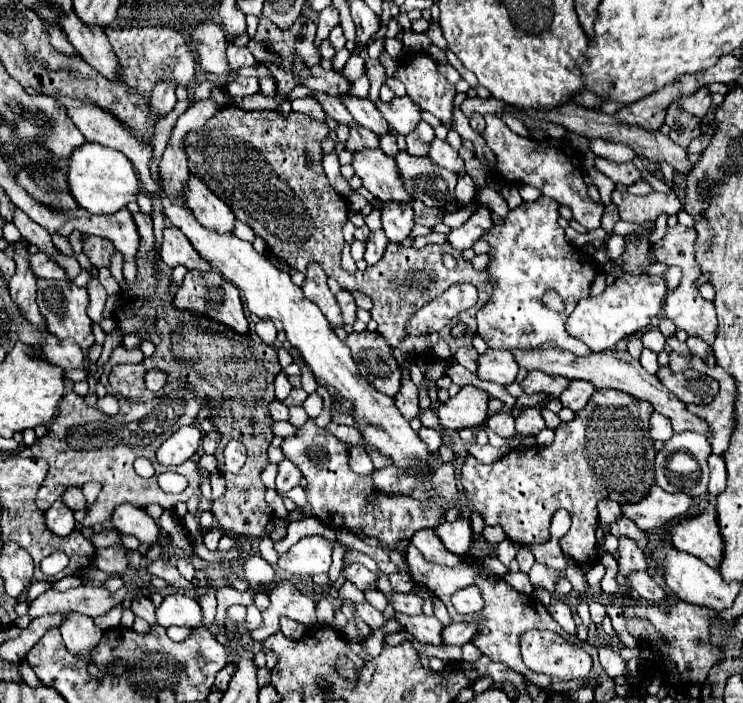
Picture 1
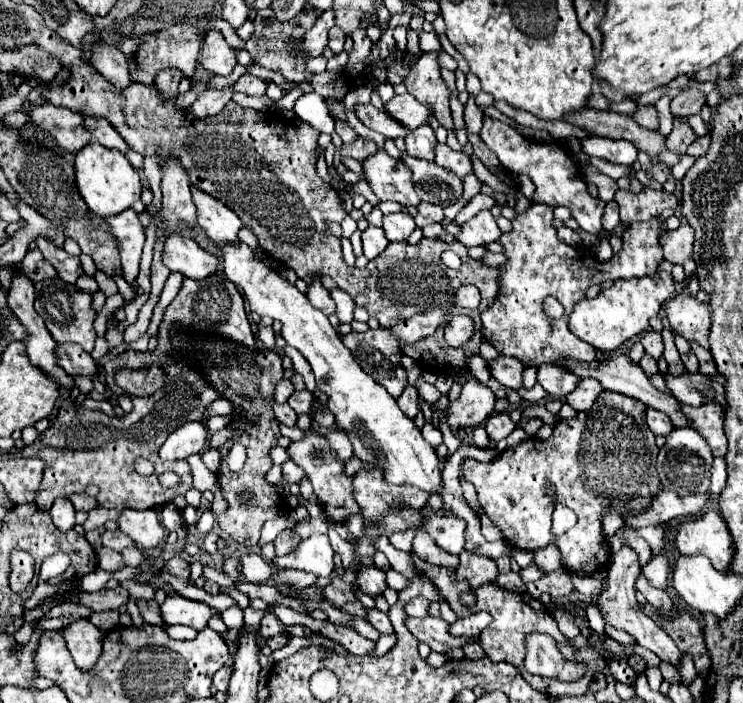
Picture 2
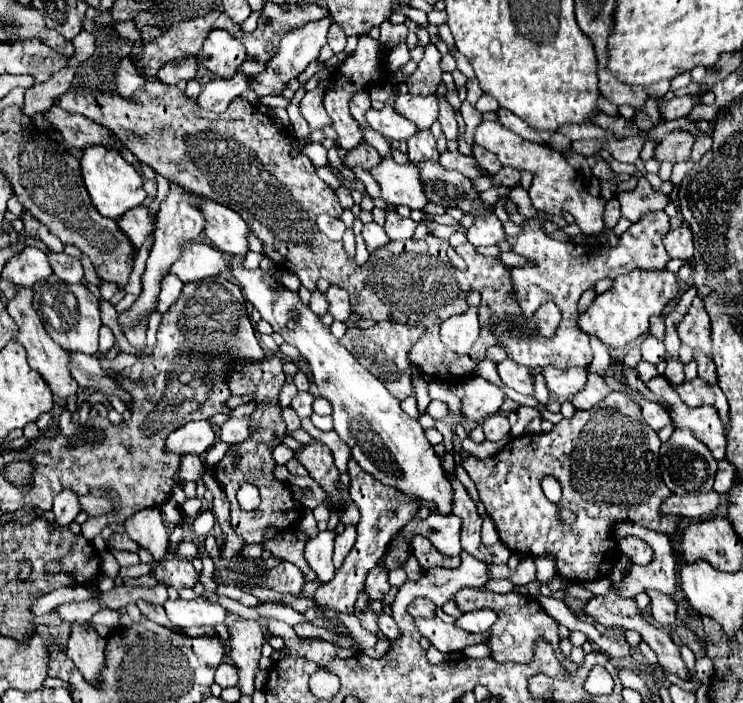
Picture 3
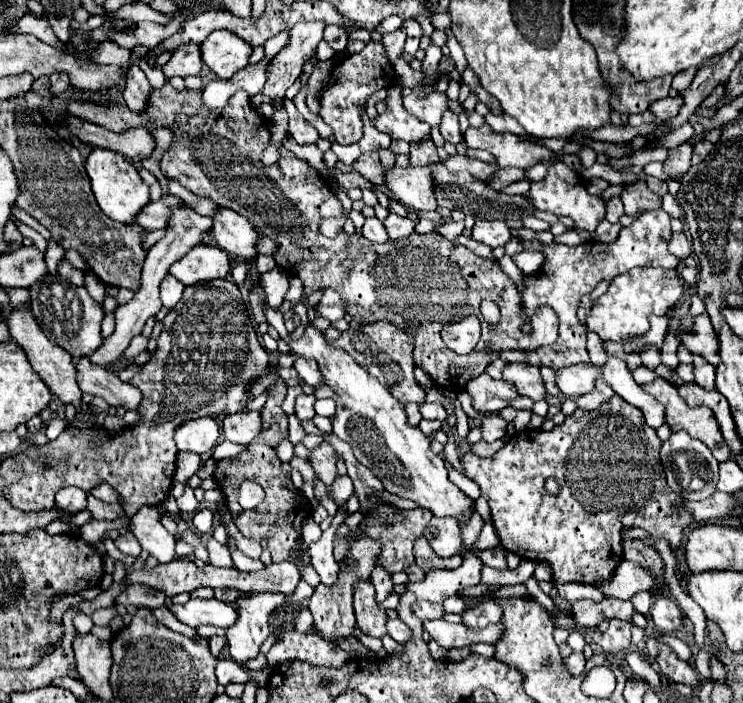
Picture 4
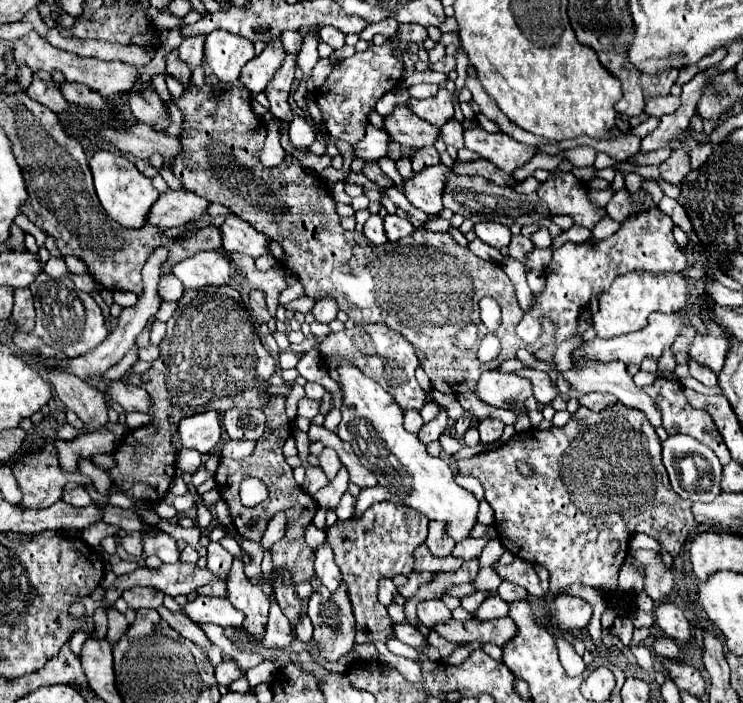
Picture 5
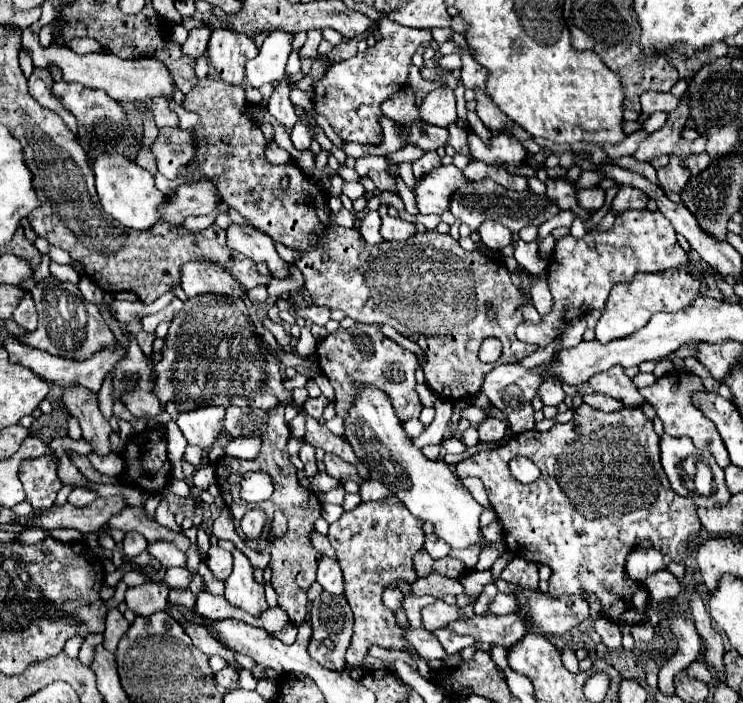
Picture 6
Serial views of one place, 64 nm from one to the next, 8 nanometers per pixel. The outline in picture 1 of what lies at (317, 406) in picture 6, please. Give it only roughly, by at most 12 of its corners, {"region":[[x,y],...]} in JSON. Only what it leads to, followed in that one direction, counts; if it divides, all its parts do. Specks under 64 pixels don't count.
{"region":[[294,388],[284,400],[288,408],[302,406],[308,394]]}

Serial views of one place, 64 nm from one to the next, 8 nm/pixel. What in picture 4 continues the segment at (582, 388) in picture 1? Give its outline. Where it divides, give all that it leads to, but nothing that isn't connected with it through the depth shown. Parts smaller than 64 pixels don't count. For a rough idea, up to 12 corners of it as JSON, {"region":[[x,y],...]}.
{"region":[[598,380],[590,394],[576,398],[578,408],[596,410],[614,396],[612,388]]}

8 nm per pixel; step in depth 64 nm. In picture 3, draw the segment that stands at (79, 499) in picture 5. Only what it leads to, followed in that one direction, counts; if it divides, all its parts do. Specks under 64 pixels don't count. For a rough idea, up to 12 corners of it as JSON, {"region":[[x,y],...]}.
{"region":[[76,492],[54,496],[54,516],[68,526],[80,508]]}

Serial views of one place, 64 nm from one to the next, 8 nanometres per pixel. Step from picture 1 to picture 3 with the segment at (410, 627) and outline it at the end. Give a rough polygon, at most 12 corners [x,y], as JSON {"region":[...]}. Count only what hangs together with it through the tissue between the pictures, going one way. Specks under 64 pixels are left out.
{"region":[[440,618],[416,620],[422,636],[440,652],[460,652],[488,642]]}

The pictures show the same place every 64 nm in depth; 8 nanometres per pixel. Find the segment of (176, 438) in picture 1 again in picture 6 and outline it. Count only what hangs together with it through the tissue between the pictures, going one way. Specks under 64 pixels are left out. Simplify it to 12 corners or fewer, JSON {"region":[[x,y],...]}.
{"region":[[224,406],[182,412],[176,420],[188,444],[210,448],[222,432]]}

